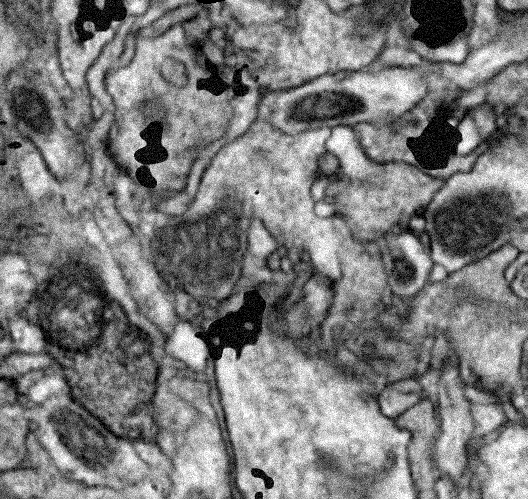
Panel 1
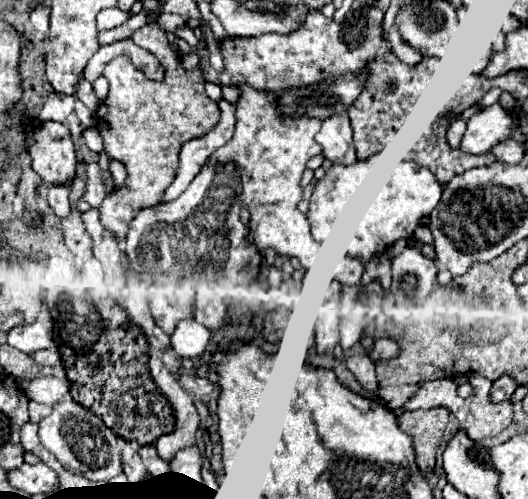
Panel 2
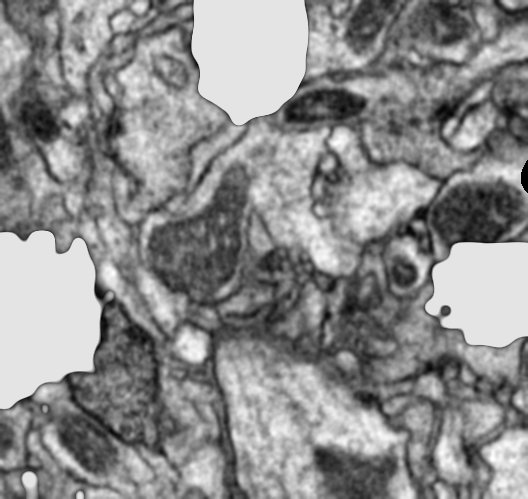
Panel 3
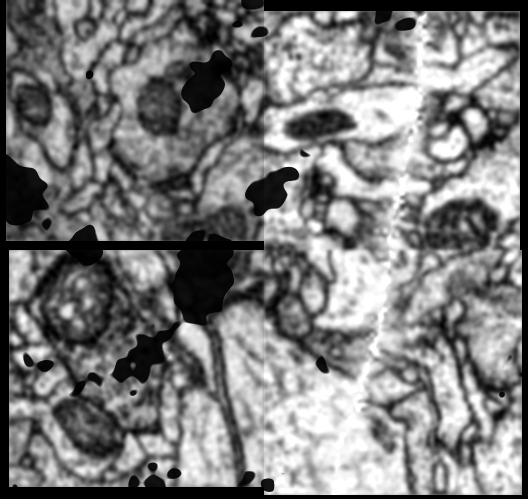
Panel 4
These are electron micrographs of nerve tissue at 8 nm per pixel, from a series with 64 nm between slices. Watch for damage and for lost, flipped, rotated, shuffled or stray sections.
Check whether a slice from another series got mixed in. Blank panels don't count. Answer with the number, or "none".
none

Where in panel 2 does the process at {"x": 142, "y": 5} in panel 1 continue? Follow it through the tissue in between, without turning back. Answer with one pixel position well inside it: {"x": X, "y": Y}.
{"x": 127, "y": 1}

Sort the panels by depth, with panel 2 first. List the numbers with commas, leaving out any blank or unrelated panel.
2, 3, 1, 4

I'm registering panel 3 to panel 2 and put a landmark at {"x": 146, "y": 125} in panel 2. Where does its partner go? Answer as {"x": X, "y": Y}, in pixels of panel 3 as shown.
{"x": 158, "y": 128}

